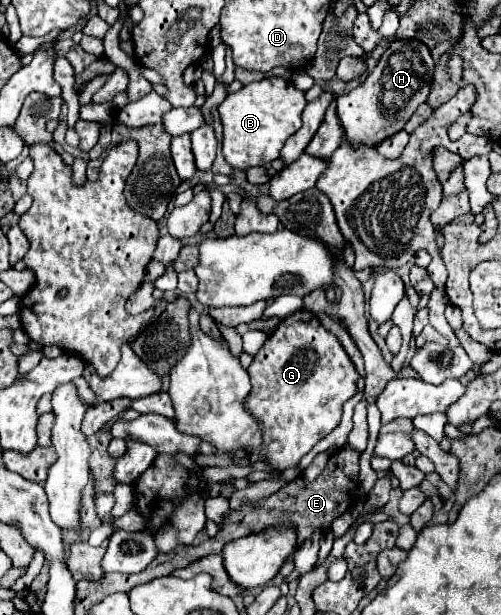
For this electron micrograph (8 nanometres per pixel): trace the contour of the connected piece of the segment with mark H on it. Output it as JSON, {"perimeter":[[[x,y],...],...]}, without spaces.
{"perimeter":[[[394,39],[370,75],[354,91],[336,97],[338,117],[346,131],[346,141],[352,145],[364,143],[374,147],[384,137],[404,129],[412,113],[428,99],[434,69],[436,61],[422,41]]]}

